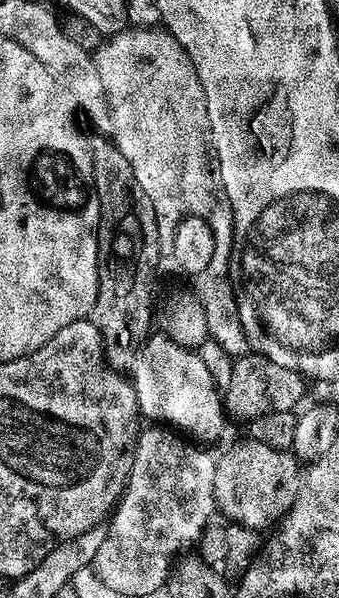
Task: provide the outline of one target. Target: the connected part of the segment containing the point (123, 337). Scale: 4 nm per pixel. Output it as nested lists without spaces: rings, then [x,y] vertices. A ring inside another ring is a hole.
[[[105,135],[89,137],[92,154],[94,189],[98,192],[98,297],[92,313],[94,325],[102,335],[106,360],[112,368],[123,374],[134,365],[134,354],[151,335],[150,279],[154,276],[154,263],[160,260],[156,215],[136,182],[127,158]]]

